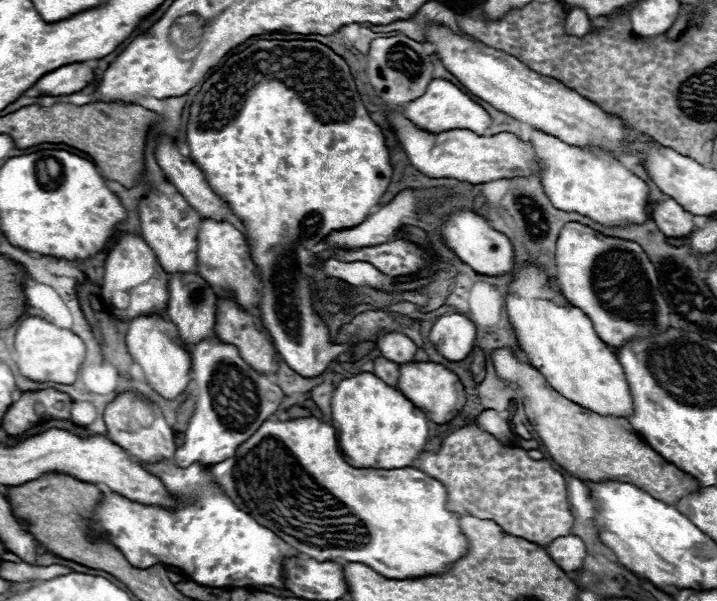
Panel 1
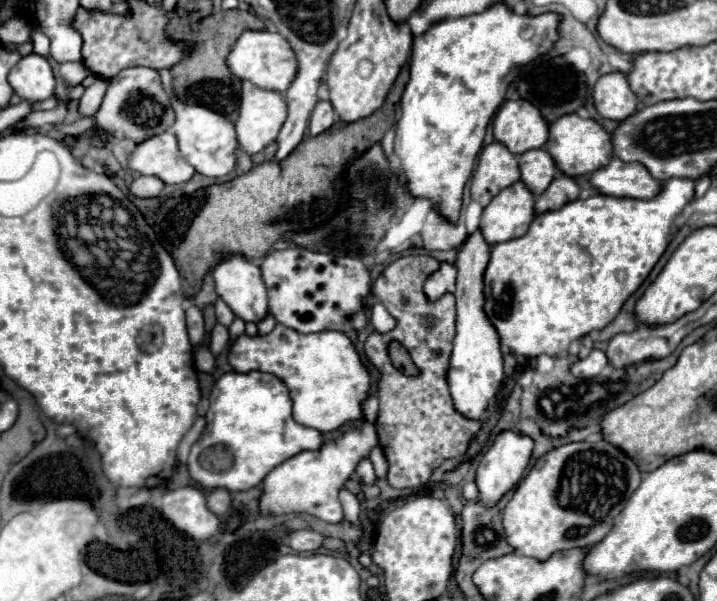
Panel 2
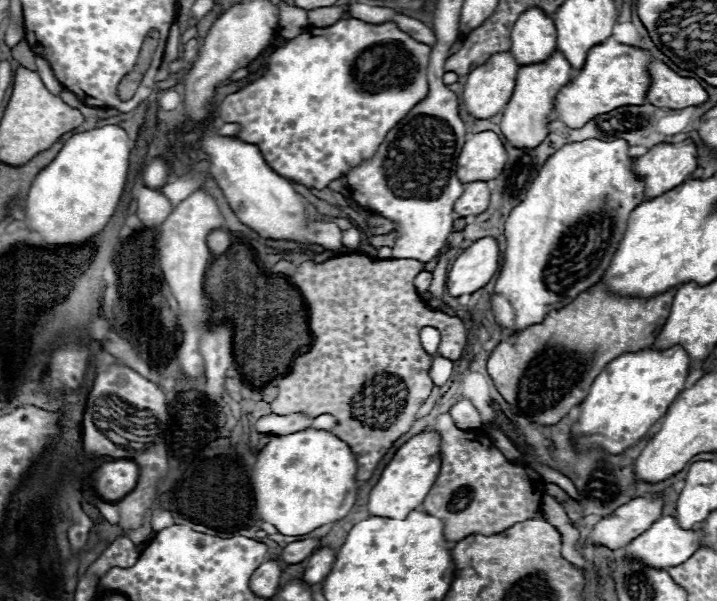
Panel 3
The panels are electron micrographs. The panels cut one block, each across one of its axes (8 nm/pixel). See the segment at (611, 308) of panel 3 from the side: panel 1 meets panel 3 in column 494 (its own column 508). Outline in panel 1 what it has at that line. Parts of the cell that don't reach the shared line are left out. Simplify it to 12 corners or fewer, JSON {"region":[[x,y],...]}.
{"region":[[510,348],[502,382],[522,390],[552,460],[590,482],[620,478],[668,504],[700,486],[626,418],[564,398]]}

